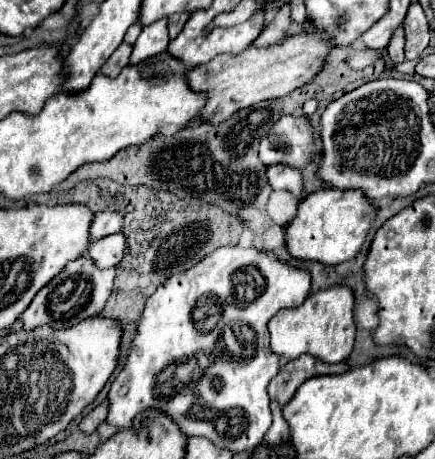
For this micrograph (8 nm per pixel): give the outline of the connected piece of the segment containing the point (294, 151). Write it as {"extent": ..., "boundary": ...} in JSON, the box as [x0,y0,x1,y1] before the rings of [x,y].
{"extent":[259,116,315,168],"boundary":[[[281,116],[261,138],[259,158],[265,166],[287,164],[303,168],[315,150],[313,126],[307,116]]]}

